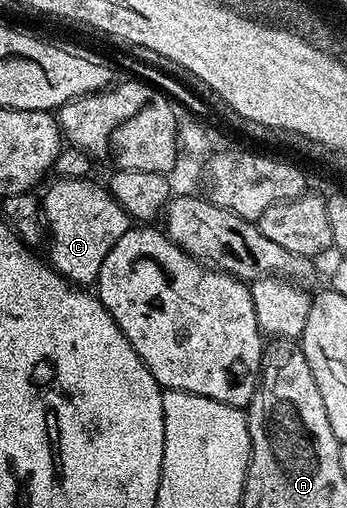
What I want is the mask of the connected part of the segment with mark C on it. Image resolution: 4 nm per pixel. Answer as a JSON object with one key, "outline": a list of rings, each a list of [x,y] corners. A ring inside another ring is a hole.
{"outline":[[[57,178],[44,199],[42,195],[42,219],[48,222],[48,231],[52,234],[47,262],[68,282],[77,285],[92,285],[99,280],[106,253],[118,245],[118,237],[130,226],[130,216],[112,196],[111,190],[90,178]]]}

